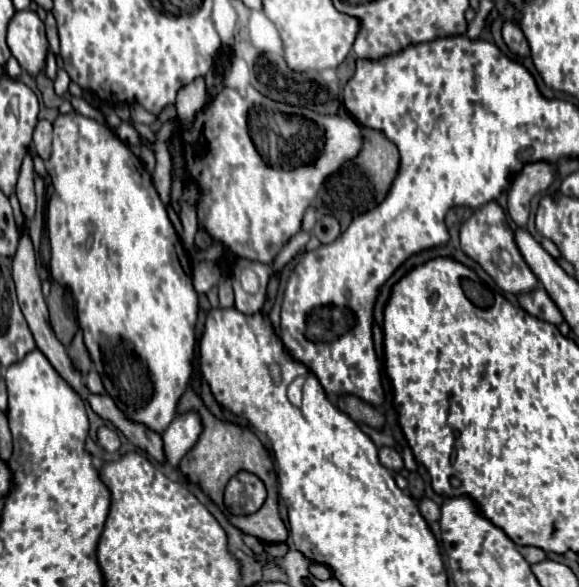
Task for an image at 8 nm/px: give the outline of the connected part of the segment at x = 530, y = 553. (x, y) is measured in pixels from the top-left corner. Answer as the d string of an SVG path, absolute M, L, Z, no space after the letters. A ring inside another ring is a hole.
M525 546L525 548L519 548L521 556L529 562L529 564L535 564L535 562L543 562L545 560L545 552L541 548L535 548L535 546Z

